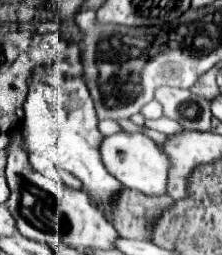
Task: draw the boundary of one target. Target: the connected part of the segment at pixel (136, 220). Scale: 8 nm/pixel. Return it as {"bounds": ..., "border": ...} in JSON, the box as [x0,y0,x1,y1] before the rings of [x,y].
{"bounds":[103,189,173,239],"border":[[[121,189],[109,205],[105,205],[103,215],[117,229],[121,237],[129,239],[149,239],[149,223],[165,207],[173,205],[167,195],[145,195],[135,189]]]}

